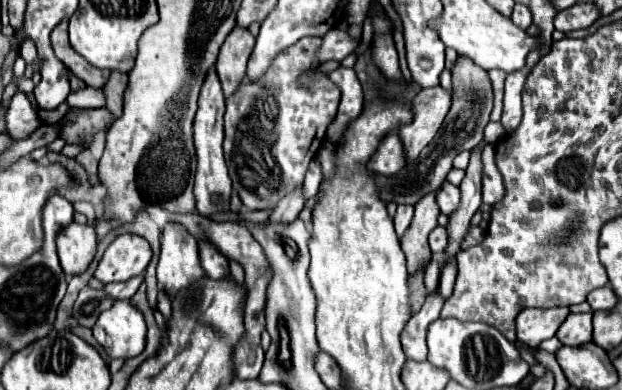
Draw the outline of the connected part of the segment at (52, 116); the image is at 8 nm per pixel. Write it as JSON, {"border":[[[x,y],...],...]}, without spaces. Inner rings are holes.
{"border":[[[62,103],[60,109],[54,109],[54,111],[39,109],[38,116],[44,123],[54,125],[56,121],[60,121],[60,117],[66,113],[66,109],[68,109],[68,103]]]}

